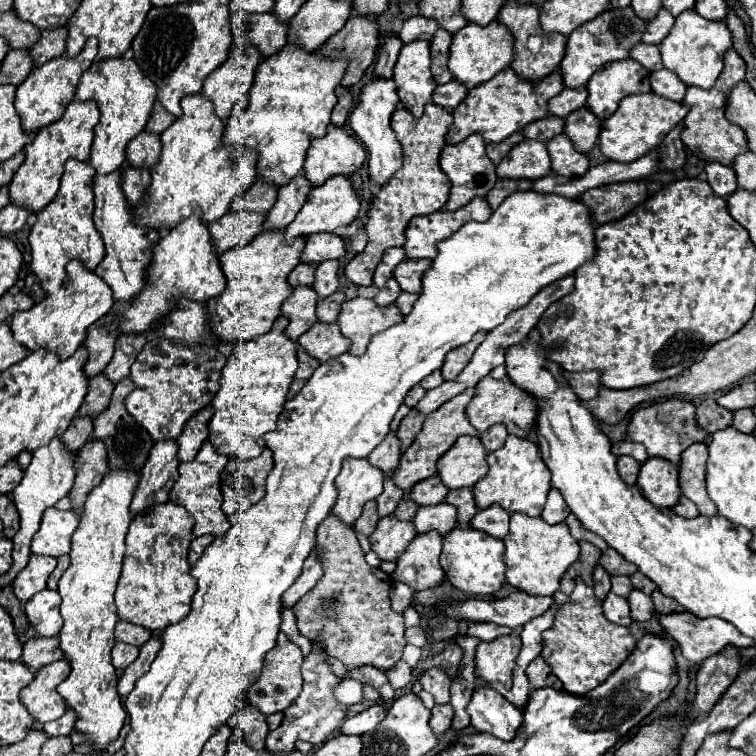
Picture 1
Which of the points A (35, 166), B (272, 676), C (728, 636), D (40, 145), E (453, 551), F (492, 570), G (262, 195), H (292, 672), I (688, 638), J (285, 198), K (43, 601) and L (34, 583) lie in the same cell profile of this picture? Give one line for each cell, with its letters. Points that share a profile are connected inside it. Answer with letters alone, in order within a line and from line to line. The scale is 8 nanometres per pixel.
A D
B H
C I
E F
G
J
K
L

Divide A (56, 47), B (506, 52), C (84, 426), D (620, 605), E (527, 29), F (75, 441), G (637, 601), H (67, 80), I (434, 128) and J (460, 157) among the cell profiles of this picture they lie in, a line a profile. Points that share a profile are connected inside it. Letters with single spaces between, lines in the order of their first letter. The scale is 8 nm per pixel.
A
B
C F
D
E
G
H
I
J

